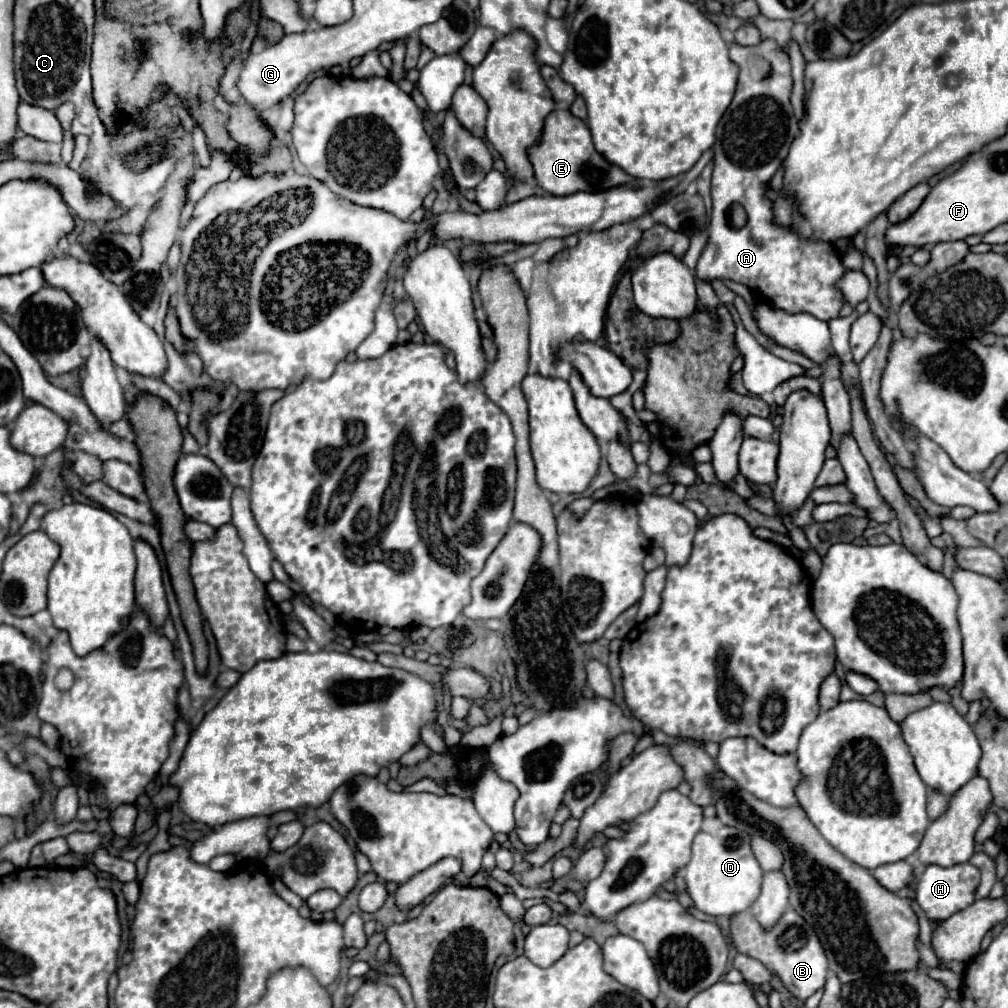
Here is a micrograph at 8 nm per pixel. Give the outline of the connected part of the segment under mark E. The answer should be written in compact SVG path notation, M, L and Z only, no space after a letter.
M552 110L544 120L540 142L528 148L528 160L534 166L534 176L540 188L554 196L570 196L574 192L602 192L614 186L628 184L638 188L638 180L628 176L622 168L608 164L596 150L588 126L570 114L570 110Z

